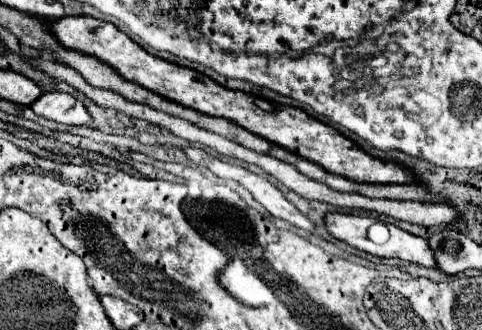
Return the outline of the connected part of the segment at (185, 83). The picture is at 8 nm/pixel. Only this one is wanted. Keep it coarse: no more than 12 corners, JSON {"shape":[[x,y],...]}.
{"shape":[[62,17],[64,47],[360,183],[416,181],[302,109],[146,53],[112,23]]}

